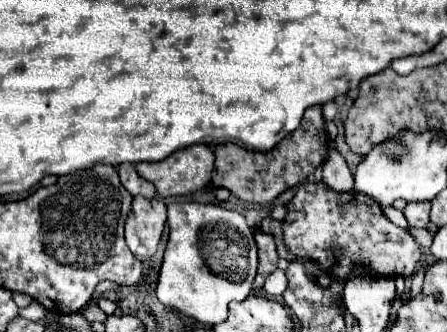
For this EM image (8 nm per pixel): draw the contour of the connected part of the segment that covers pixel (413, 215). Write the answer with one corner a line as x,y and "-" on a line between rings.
421,201
421,203
409,203
403,213
413,227
427,227
429,225
429,211
431,211
431,203

